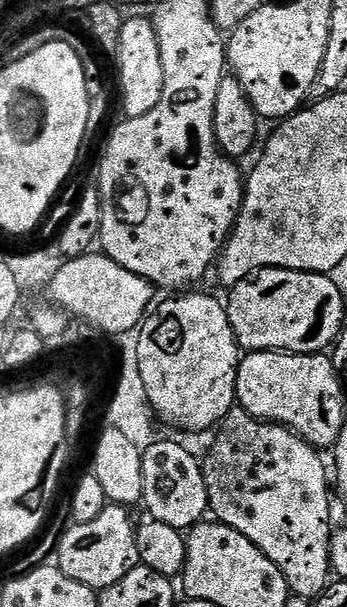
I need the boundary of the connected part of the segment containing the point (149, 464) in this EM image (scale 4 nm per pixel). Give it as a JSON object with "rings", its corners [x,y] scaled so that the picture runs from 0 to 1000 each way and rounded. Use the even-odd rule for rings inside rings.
{"rings":[[[444,723],[427,736],[409,743],[412,761],[412,837],[429,842],[427,848],[458,860],[481,860],[481,867],[504,867],[524,873],[542,873],[562,863],[582,862],[602,843],[602,815],[591,799],[585,764],[568,758],[522,731],[499,725]]]}

